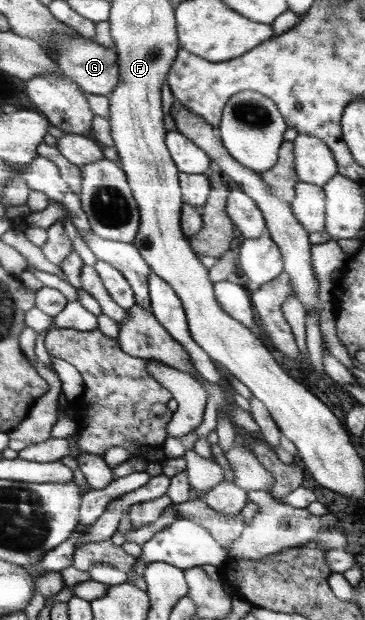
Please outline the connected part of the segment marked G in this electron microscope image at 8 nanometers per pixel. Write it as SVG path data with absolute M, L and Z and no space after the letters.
M68 38L58 43L58 61L56 64L66 77L78 84L84 93L110 95L118 84L118 65L115 49L108 49L94 43L89 38Z

